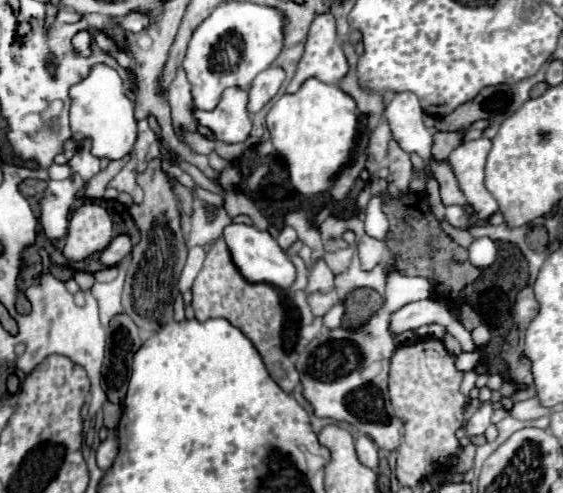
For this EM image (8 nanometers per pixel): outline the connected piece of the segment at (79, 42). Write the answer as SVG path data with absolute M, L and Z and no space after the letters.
M83 29L83 31L75 33L75 37L73 37L73 41L71 41L75 55L79 55L79 57L89 57L89 55L93 53L91 45L93 45L93 41L95 41L95 33L97 33L97 29Z

